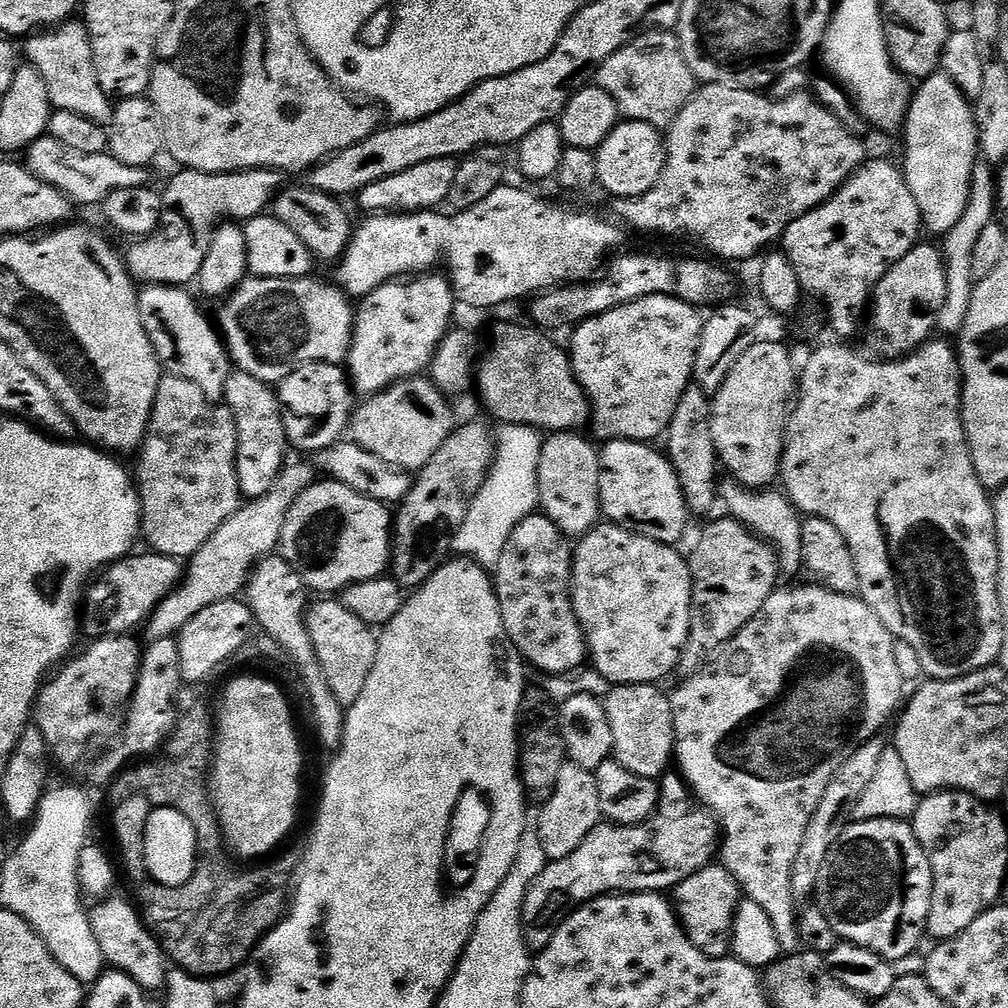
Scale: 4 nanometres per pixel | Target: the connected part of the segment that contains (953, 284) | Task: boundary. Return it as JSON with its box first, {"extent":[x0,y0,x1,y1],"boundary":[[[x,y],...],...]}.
{"extent":[936,162,997,337],"boundary":[[[978,162],[972,171],[972,185],[970,186],[970,198],[966,202],[966,210],[962,210],[962,218],[958,218],[954,230],[950,230],[942,238],[942,251],[946,266],[946,302],[942,305],[942,314],[938,314],[936,327],[945,337],[955,337],[966,322],[974,287],[974,246],[978,246],[978,238],[982,230],[986,230],[986,226],[993,224],[997,216],[993,165]]]}

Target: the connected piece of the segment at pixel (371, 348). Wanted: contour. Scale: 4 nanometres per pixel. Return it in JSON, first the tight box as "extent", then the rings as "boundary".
{"extent":[346,270,458,398],"boundary":[[[433,270],[411,278],[391,280],[359,301],[355,309],[352,346],[346,361],[346,371],[357,397],[369,398],[431,369],[440,344],[453,327],[452,311],[458,308],[451,279],[438,273]]]}

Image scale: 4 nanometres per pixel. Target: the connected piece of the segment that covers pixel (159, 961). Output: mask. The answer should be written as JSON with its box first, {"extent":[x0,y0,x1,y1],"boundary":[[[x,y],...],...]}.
{"extent":[89,894,170,993],"boundary":[[[119,894],[101,899],[97,904],[100,905],[96,909],[91,909],[89,922],[95,937],[98,938],[105,965],[109,969],[124,972],[130,978],[134,978],[134,982],[138,982],[138,986],[143,988],[145,993],[159,993],[167,982],[170,964],[166,959],[165,949],[164,952],[160,949],[161,941],[144,923],[141,909],[137,905],[135,908],[130,901],[123,900]]]}

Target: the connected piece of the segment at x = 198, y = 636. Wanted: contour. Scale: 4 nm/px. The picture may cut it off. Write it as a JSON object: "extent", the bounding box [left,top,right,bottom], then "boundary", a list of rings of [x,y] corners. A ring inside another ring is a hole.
{"extent":[178,598,254,685],"boundary":[[[240,598],[214,602],[214,606],[206,606],[202,614],[190,618],[178,637],[178,658],[185,681],[189,685],[196,684],[199,680],[206,679],[215,668],[222,667],[227,660],[231,661],[236,652],[249,643],[248,631],[251,628],[254,628],[252,611]]]}

